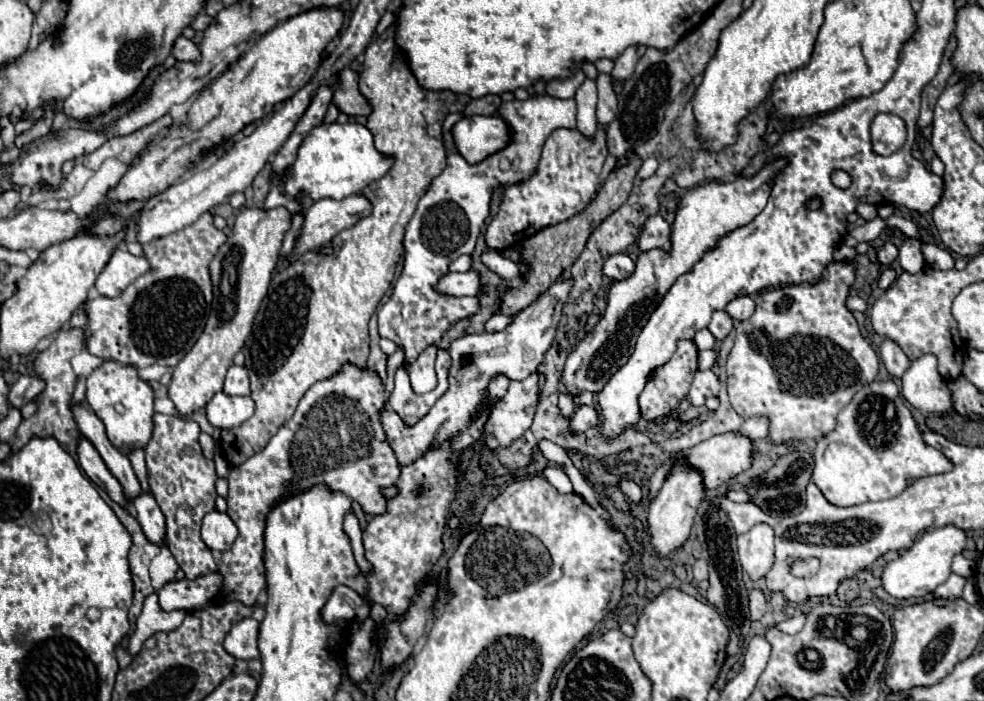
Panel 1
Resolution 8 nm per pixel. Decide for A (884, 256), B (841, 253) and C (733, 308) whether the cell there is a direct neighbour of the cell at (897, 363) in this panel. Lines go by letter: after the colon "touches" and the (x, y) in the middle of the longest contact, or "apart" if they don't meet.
A: apart
B: apart
C: apart

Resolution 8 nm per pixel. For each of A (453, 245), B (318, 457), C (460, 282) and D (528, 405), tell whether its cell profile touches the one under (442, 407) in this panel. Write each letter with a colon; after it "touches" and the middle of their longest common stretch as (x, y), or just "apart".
A: touches (434, 402)
B: touches (386, 437)
C: apart
D: touches (524, 378)

